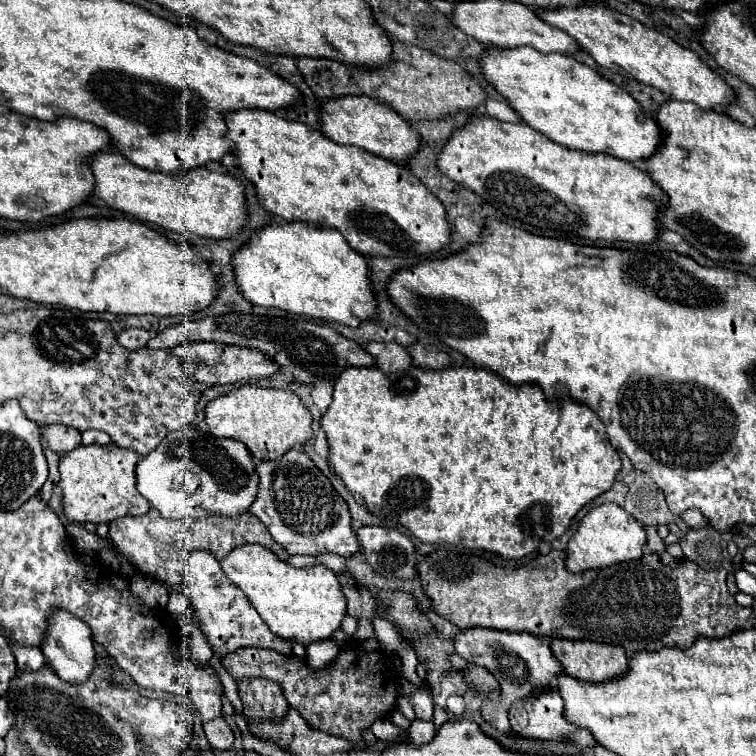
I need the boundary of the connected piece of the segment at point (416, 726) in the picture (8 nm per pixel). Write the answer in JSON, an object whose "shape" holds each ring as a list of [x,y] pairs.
{"shape":[[[413,720],[409,728],[409,742],[411,744],[427,744],[435,736],[435,724],[433,722],[423,722],[423,720]]]}

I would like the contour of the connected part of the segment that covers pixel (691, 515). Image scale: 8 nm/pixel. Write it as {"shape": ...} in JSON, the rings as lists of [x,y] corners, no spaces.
{"shape":[[[689,510],[689,512],[685,512],[681,518],[683,518],[691,528],[695,528],[695,530],[699,530],[699,528],[709,528],[707,518],[705,518],[699,510]]]}

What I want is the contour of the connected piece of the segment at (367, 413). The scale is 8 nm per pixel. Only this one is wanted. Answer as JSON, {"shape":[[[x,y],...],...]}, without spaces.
{"shape":[[[375,366],[373,368],[347,368],[345,372],[341,372],[339,380],[335,382],[333,402],[327,414],[323,414],[321,426],[331,446],[329,462],[333,470],[353,494],[361,494],[365,498],[365,504],[373,516],[383,518],[383,520],[393,520],[405,526],[415,538],[427,544],[457,544],[457,546],[471,548],[471,550],[495,552],[503,558],[513,558],[513,560],[523,558],[525,554],[537,550],[541,542],[551,544],[555,538],[559,538],[569,528],[571,518],[587,502],[601,496],[613,486],[621,470],[621,458],[607,440],[605,424],[589,406],[575,402],[571,398],[547,398],[537,384],[515,386],[503,380],[501,376],[489,370],[481,370],[481,368],[449,366],[441,370],[429,370],[421,366],[411,366],[395,374],[383,374]]]}

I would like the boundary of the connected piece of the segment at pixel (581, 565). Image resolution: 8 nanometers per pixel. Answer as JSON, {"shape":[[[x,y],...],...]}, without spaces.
{"shape":[[[607,502],[599,508],[593,508],[581,520],[579,530],[569,540],[569,546],[567,546],[567,568],[571,568],[571,572],[585,572],[591,568],[631,562],[631,560],[637,560],[639,556],[643,556],[645,544],[647,544],[647,532],[643,528],[643,524],[639,524],[621,506]]]}

